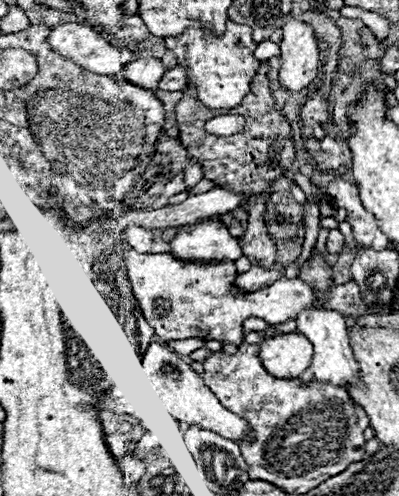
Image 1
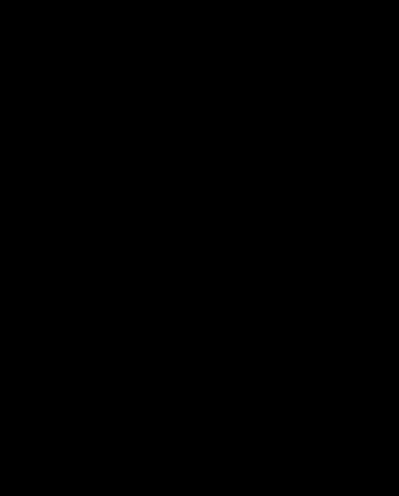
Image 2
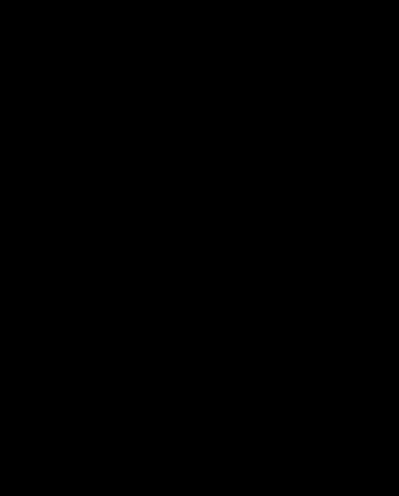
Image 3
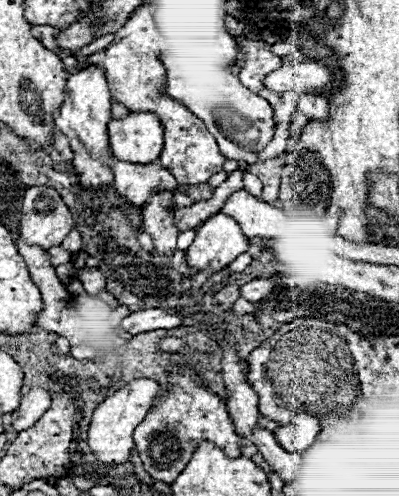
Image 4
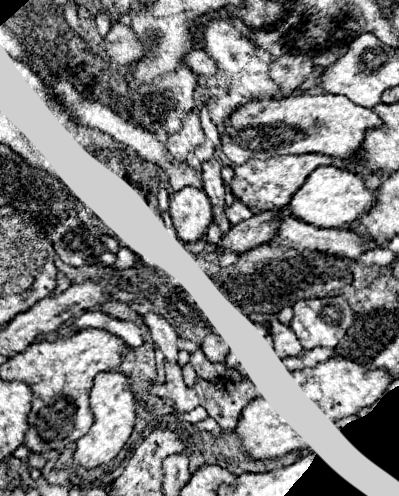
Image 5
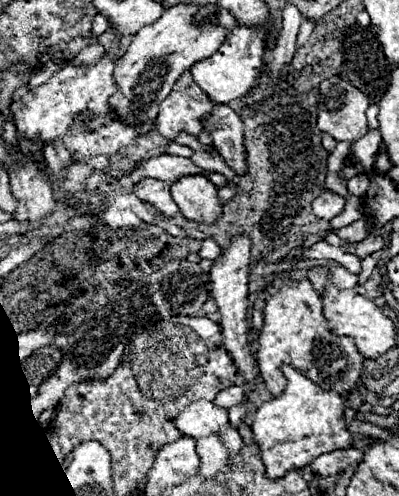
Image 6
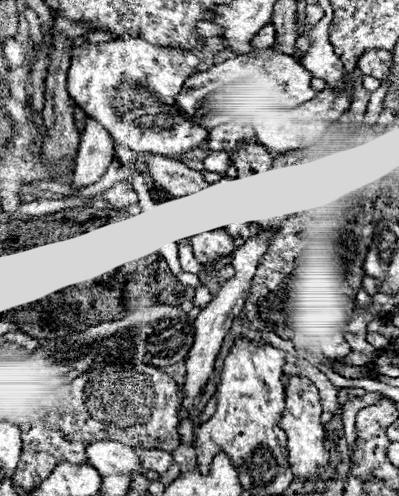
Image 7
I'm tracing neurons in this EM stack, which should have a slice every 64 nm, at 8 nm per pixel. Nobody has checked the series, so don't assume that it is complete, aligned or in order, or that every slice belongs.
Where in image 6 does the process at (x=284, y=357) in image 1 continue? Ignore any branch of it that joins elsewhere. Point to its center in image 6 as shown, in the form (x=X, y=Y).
(x=229, y=75)

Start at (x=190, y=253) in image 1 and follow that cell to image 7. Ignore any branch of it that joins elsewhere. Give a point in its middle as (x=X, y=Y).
(x=214, y=246)

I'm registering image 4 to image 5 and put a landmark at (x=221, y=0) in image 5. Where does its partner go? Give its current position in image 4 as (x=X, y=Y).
(x=355, y=53)

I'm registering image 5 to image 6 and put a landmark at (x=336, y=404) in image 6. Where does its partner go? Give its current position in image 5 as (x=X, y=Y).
(x=21, y=436)

